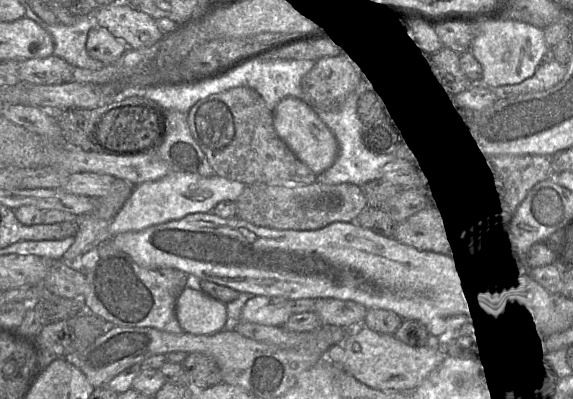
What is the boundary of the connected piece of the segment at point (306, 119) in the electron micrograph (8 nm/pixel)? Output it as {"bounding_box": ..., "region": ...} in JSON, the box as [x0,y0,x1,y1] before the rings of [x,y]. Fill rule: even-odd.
{"bounding_box":[273,96,338,176],"region":[[[293,96],[285,97],[273,110],[273,123],[280,139],[316,176],[332,166],[338,154],[337,140],[318,112],[306,102]]]}

